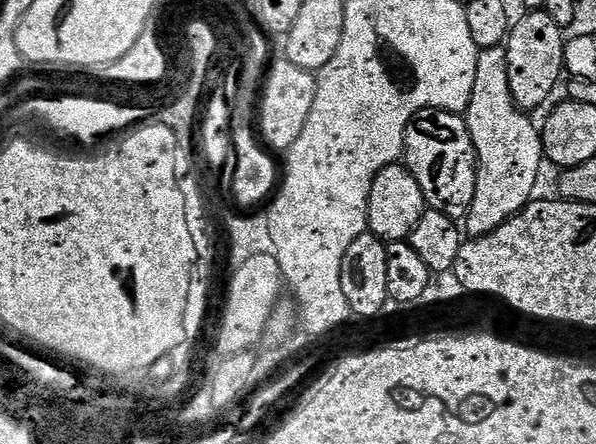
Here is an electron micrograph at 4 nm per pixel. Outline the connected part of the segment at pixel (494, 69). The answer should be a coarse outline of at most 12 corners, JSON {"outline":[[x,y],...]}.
{"outline":[[506,45],[478,56],[469,235],[533,201],[541,131],[510,92]]}

